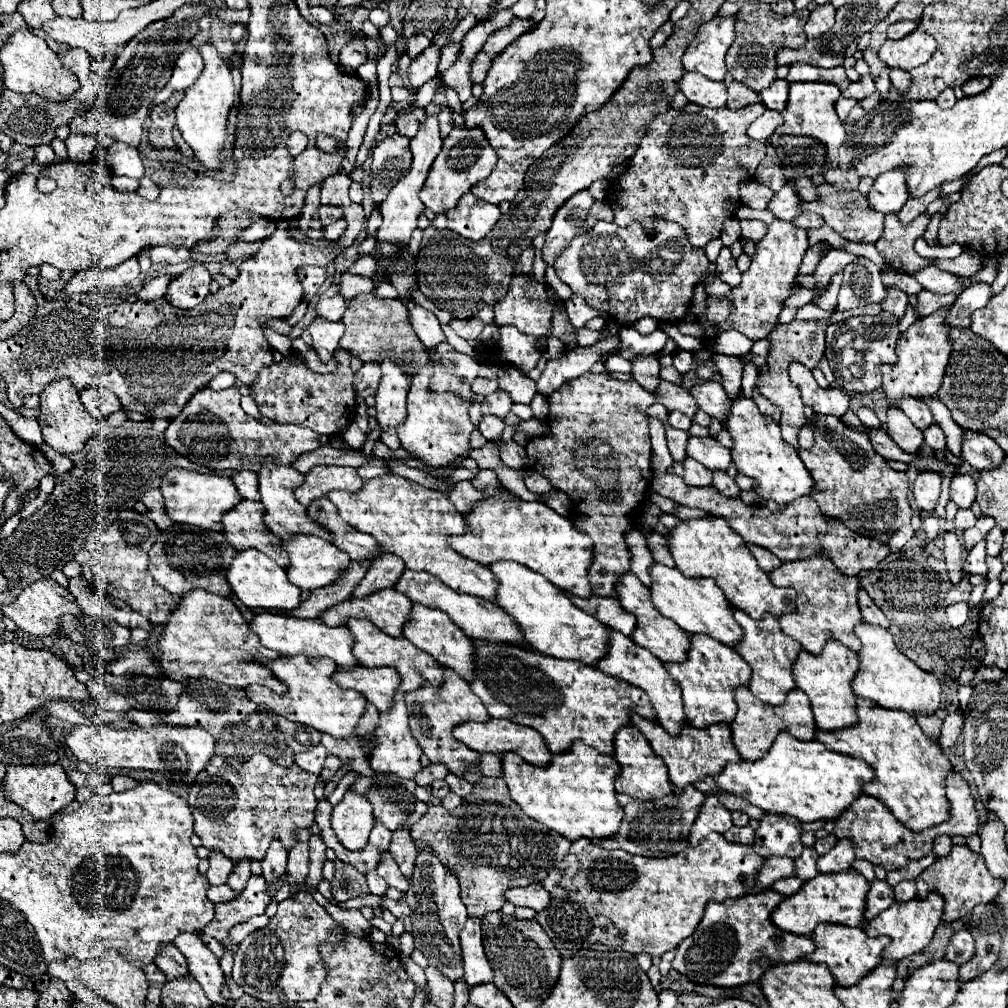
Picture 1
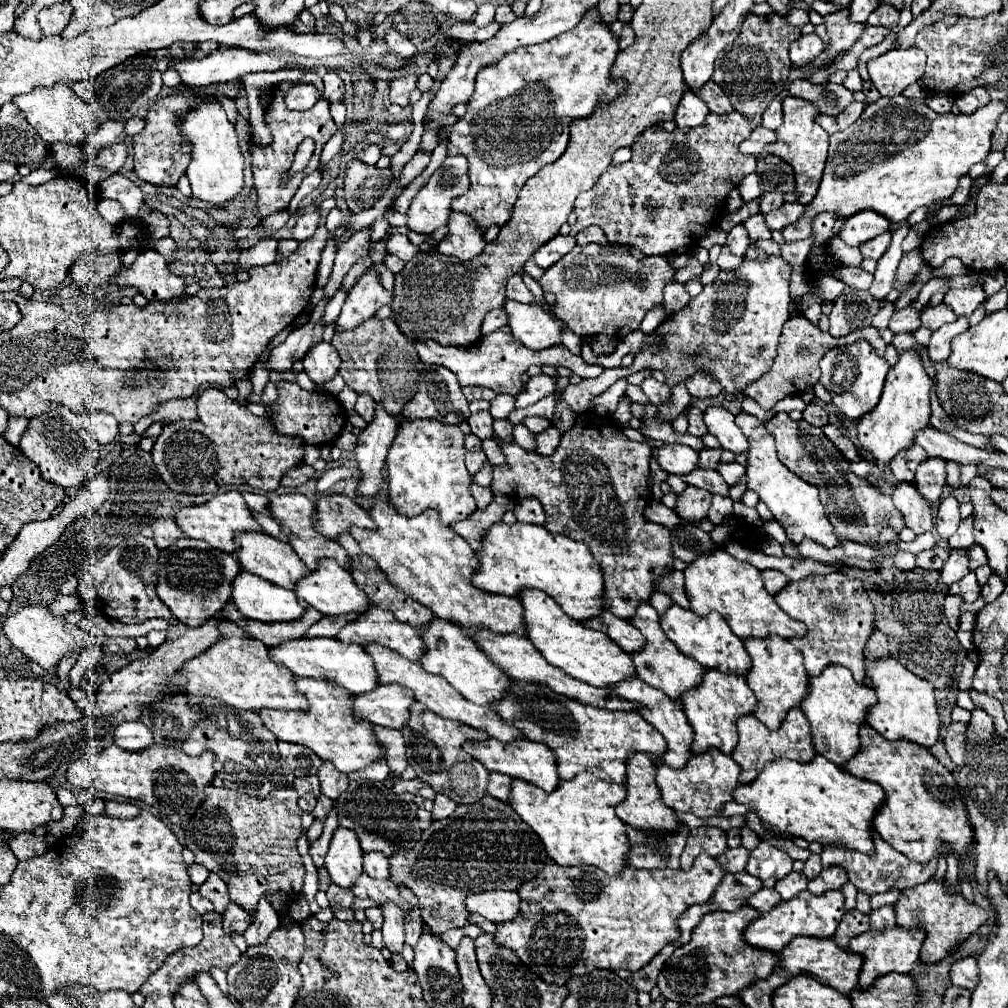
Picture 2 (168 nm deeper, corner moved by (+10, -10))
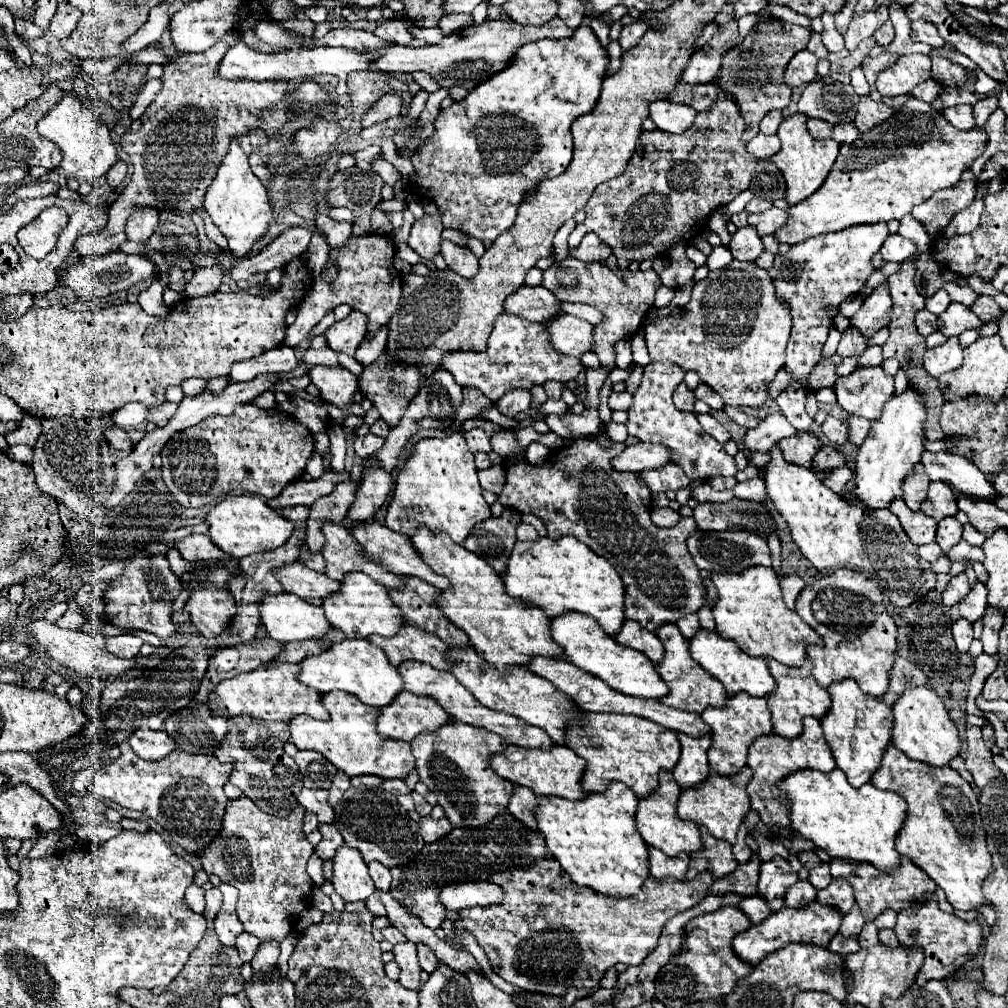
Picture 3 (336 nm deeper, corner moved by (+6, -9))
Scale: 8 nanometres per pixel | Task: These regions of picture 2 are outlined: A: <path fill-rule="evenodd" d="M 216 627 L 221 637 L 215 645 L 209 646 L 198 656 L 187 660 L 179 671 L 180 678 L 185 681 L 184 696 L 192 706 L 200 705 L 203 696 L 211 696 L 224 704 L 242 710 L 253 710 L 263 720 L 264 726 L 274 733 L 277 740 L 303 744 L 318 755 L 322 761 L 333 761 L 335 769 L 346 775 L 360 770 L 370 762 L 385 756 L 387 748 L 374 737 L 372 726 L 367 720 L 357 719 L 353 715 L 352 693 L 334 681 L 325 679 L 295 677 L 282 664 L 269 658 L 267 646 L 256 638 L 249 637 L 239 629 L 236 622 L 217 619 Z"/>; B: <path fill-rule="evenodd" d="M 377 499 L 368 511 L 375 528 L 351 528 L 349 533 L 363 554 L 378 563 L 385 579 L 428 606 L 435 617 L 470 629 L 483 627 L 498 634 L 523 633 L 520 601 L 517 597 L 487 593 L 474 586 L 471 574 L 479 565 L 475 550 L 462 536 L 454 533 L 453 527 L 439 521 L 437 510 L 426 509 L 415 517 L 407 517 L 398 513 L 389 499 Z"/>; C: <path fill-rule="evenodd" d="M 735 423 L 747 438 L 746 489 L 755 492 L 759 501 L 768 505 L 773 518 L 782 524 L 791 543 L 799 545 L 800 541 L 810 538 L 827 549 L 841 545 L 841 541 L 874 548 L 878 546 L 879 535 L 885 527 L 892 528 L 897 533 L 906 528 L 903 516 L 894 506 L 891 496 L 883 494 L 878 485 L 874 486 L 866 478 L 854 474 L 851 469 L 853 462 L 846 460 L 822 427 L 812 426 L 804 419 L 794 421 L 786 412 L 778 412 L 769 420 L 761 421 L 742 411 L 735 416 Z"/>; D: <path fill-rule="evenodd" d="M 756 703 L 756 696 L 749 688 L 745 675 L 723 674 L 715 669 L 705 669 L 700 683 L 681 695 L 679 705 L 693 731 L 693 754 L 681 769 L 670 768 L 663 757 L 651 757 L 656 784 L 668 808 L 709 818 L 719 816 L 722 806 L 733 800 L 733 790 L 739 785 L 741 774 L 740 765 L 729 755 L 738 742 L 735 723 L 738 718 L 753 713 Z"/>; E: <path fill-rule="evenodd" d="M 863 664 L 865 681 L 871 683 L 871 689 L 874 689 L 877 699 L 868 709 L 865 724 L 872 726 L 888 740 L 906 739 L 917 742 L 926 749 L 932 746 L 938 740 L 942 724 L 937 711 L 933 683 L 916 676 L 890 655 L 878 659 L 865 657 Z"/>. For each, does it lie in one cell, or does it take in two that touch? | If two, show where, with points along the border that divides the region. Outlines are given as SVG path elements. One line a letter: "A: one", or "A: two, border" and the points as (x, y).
A: two, border (295, 677), (293, 684), (305, 697), (308, 704), (306, 709), (266, 707), (256, 712)
B: one
C: two, border (763, 421), (774, 439), (777, 457), (798, 476), (817, 487), (832, 531), (841, 540)
D: two, border (693, 753), (701, 753), (713, 746), (728, 755)
E: one

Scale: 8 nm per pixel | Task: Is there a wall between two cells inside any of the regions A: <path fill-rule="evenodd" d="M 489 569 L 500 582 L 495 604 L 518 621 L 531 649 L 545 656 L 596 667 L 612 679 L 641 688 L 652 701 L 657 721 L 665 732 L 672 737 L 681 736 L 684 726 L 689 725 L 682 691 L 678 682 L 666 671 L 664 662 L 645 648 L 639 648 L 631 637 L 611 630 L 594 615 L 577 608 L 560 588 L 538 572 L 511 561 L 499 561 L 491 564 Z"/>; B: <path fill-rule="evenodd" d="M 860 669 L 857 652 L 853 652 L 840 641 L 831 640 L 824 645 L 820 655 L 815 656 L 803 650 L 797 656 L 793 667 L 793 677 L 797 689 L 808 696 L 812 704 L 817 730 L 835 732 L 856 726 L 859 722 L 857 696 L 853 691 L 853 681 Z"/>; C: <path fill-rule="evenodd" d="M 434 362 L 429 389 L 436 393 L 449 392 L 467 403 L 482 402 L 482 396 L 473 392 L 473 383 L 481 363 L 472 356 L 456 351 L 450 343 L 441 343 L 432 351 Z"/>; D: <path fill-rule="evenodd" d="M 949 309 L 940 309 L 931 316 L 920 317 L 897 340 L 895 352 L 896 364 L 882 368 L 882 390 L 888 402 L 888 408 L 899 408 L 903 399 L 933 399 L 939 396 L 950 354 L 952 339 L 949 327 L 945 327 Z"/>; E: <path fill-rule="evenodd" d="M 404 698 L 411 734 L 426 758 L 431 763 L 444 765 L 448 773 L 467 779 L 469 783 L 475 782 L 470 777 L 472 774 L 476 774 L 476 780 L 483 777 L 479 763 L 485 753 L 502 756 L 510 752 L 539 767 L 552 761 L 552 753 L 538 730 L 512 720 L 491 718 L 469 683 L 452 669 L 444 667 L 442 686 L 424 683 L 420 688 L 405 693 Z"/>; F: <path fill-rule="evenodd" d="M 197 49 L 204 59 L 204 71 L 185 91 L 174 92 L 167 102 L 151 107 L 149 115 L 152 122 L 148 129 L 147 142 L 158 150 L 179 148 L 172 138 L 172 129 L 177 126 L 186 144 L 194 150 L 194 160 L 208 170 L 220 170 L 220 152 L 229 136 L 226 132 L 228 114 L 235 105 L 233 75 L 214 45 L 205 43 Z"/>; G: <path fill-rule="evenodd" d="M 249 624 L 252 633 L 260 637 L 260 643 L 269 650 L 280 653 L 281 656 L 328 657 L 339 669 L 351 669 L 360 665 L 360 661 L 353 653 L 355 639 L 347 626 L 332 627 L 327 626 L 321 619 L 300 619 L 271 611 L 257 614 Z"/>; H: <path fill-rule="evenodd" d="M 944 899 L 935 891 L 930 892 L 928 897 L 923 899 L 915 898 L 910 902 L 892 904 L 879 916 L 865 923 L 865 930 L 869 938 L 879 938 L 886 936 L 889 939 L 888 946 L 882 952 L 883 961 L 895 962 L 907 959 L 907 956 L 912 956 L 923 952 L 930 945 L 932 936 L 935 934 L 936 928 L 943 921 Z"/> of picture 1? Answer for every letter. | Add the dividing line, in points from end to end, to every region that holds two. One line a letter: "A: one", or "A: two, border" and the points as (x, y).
A: two, border (611, 630), (608, 636), (606, 654), (594, 666)
B: one
C: one
D: one
E: two, border (491, 719), (486, 721), (463, 721), (451, 733), (462, 743), (482, 754)
F: two, border (185, 91), (174, 109), (174, 123), (176, 125)
G: one
H: one

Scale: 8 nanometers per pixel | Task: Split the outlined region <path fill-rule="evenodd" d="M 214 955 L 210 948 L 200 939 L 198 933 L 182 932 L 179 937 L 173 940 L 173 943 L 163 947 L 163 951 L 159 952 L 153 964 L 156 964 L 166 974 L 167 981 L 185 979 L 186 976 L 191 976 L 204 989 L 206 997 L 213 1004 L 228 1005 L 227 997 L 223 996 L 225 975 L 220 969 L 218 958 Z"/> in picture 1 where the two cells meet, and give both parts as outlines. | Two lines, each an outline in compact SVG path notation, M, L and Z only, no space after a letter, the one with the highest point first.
M182 932L173 940L174 946L182 952L188 963L188 971L213 1004L228 1005L223 996L225 975L220 969L219 960L210 948L200 939L198 933Z
M174 943L163 947L163 951L159 952L153 964L156 964L166 974L167 981L185 979L186 976L190 976L187 960L182 952L174 946Z

